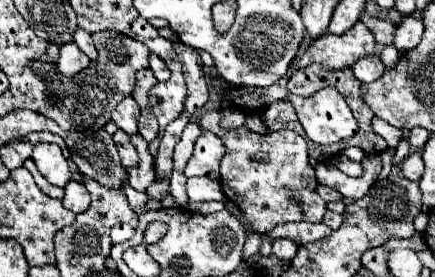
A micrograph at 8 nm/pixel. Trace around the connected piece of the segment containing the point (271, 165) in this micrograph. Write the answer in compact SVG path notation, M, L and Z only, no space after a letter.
M208 110L204 112L200 124L214 132L222 144L226 146L226 154L220 162L220 184L222 184L222 190L226 194L226 198L230 202L234 202L246 216L248 224L258 230L258 232L264 232L268 234L274 226L278 224L286 224L286 222L300 222L300 220L306 220L306 222L322 222L322 216L326 212L326 202L318 196L316 188L320 186L316 176L314 176L314 168L310 166L310 158L308 158L308 148L306 148L306 140L292 132L292 130L278 130L278 132L272 132L272 134L256 134L252 132L248 126L242 126L238 130L232 130L232 132L224 132L218 124L220 124L220 110Z

